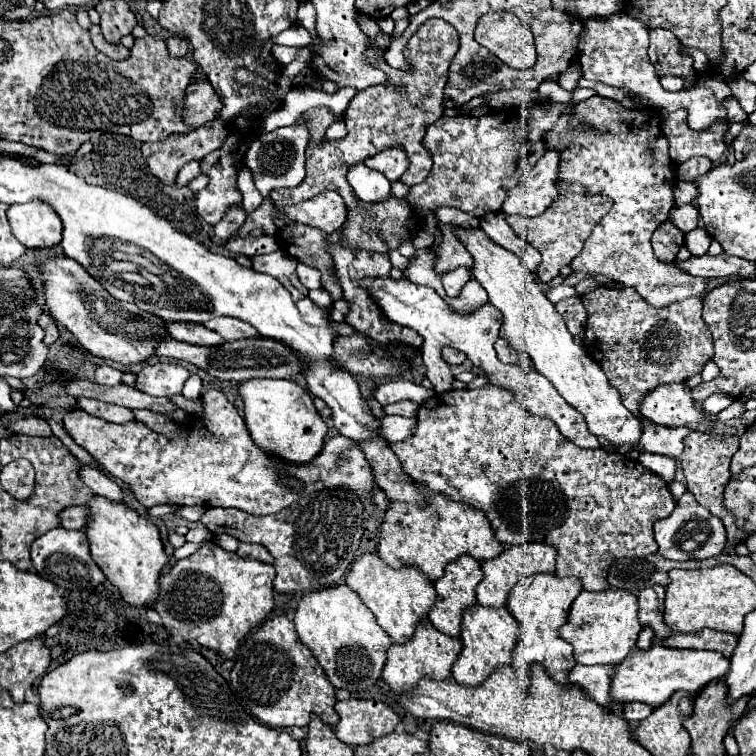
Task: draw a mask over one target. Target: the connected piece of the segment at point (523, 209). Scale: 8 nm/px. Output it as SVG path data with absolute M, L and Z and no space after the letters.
M547 150L539 158L539 162L521 178L521 182L509 192L503 202L505 214L521 214L521 216L539 216L551 206L557 198L557 166L559 154L555 150Z

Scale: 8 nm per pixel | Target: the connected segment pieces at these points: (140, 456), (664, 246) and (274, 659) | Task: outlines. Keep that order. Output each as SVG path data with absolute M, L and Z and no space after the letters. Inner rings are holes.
M205 392L203 404L205 414L201 418L195 416L195 422L185 426L187 436L177 440L159 436L147 430L147 426L141 422L113 424L79 408L65 414L63 428L113 478L127 482L137 500L147 508L157 504L203 508L223 506L239 508L253 516L267 516L277 514L279 510L297 502L301 496L313 494L315 490L343 488L359 496L361 502L369 502L373 490L379 488L359 444L343 436L327 438L323 452L313 462L305 466L291 466L287 462L279 462L275 456L265 454L251 442L243 418L237 414L237 408L227 402L223 392Z
M665 220L651 236L651 244L655 250L657 260L661 262L673 262L677 258L679 248L685 244L685 234L679 232L669 220Z
M287 616L267 620L243 640L237 648L229 682L245 700L251 714L271 728L305 728L311 722L311 714L317 714L329 726L339 722L335 712L335 688L327 682L325 672L307 646L299 642L295 626Z

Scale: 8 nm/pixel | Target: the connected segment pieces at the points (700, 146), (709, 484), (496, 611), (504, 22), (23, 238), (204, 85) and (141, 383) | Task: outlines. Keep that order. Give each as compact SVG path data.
M677 110L661 118L661 130L669 140L669 154L675 164L693 156L707 156L713 164L719 164L725 158L727 144L723 142L723 136L727 132L727 124L723 122L717 122L709 130L695 132L687 126L685 110Z
M691 432L683 440L683 444L685 444L685 450L683 450L683 456L681 456L681 468L683 468L683 474L687 478L689 492L697 498L697 502L701 506L707 506L711 510L711 514L715 514L717 518L723 520L723 524L727 528L727 534L729 534L729 542L745 542L747 534L735 526L733 514L729 510L725 510L725 506L723 506L723 488L729 480L731 458L739 450L739 438L729 436L729 434Z
M475 604L471 610L465 612L463 624L461 624L461 644L463 650L459 658L453 664L451 678L467 688L479 686L489 678L495 670L507 666L511 662L511 650L515 646L517 636L517 620L513 614L509 614L507 608L487 608L481 604Z
M489 12L479 18L475 40L511 68L527 70L535 64L531 28L513 12Z
M47 202L13 204L7 210L7 218L15 238L27 248L55 246L61 242L61 218Z
M199 80L187 86L183 98L183 122L189 128L199 128L215 120L221 108L221 100L207 80Z
M157 362L145 366L137 374L137 388L153 396L177 396L183 390L189 372L177 362Z

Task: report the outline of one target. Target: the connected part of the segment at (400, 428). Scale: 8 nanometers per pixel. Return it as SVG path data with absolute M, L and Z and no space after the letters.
M385 416L381 420L381 424L383 424L387 440L401 442L401 440L407 440L413 436L417 420L415 418L403 418L403 416Z

